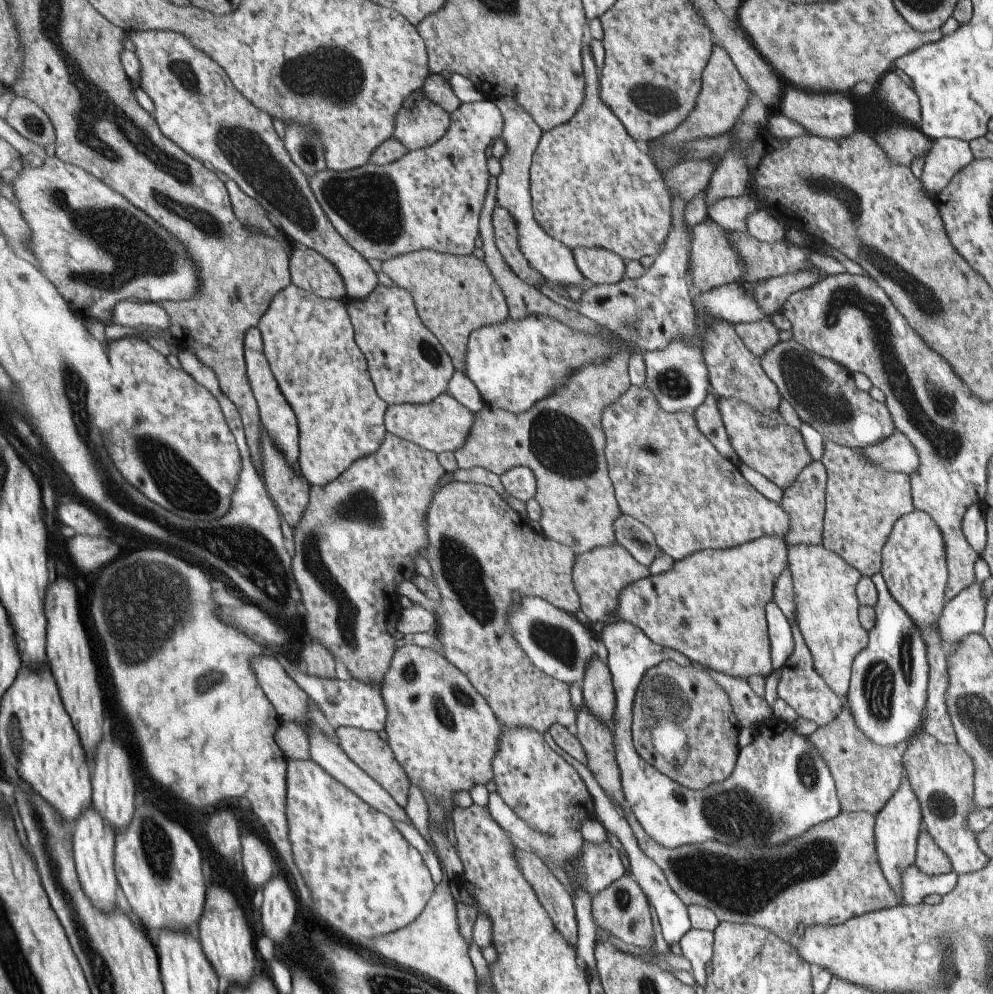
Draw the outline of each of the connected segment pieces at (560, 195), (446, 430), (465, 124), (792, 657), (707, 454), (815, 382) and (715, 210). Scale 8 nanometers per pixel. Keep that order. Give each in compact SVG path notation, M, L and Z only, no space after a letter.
M585 25L580 50L585 100L571 120L542 132L531 156L528 172L531 214L547 236L559 240L570 251L577 247L601 247L613 251L623 260L639 260L644 256L655 258L671 226L670 196L661 172L646 150L627 134L619 119L601 102L597 70L589 52L591 40Z
M449 393L439 394L427 404L394 404L386 406L383 424L387 433L415 443L434 453L453 452L463 446L473 424L473 413L461 406Z
M479 100L471 104L460 104L449 115L447 132L425 148L407 152L389 164L365 163L346 171L332 171L327 168L306 178L315 200L329 219L335 232L369 260L387 260L421 249L434 250L455 256L471 255L478 235L478 220L489 181L485 166L489 142L500 138L502 116L492 100Z
M791 622L788 625L790 626L791 638L793 638L793 652L783 662L783 666L778 667L779 682L775 686L775 696L779 700L783 700L797 716L811 720L820 727L831 722L841 712L843 700L835 696L829 686L823 682L823 678L815 672L809 650L803 642L796 622Z
M630 384L629 388L627 388L615 402L611 402L609 406L603 408L603 414L601 414L601 430L603 430L605 438L605 448L603 448L603 452L607 464L607 474L609 480L611 480L613 494L620 512L644 524L653 535L653 540L658 550L667 554L670 561L681 560L681 558L685 558L691 553L705 549L730 549L734 546L754 541L761 536L777 536L777 538L780 538L782 541L783 538L787 536L787 530L789 530L789 516L783 512L783 508L779 506L779 503L769 501L757 492L757 490L741 476L738 467L731 464L727 458L723 458L723 456L711 446L709 440L697 430L692 412L679 410L678 413L667 414L667 412L663 412L663 410L657 406L655 398L651 396L651 392L649 392L645 386L642 384L638 386Z
M792 338L779 341L759 359L763 372L777 387L779 396L791 404L803 424L809 424L825 441L863 449L887 438L895 430L885 404L855 387L848 370L812 353Z
M743 195L715 200L705 209L704 215L723 229L746 233L745 218L759 210L761 208L755 205L755 201L749 195Z

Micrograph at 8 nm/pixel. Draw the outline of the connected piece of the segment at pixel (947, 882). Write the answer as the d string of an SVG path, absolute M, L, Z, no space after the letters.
M914 864L901 874L901 896L906 905L916 905L930 894L943 896L955 888L957 875L951 871L935 876L923 874Z

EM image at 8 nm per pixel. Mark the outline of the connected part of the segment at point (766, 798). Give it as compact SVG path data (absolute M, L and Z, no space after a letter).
M612 621L603 626L599 632L599 640L607 651L607 670L610 672L613 696L615 697L615 708L613 720L611 720L612 745L615 764L619 770L619 784L623 790L626 806L632 812L632 816L639 822L643 832L649 838L653 838L659 846L677 848L687 844L699 844L707 840L717 840L723 844L733 844L742 848L761 848L761 846L781 846L789 842L791 838L797 838L810 830L812 826L819 825L837 816L841 810L835 792L833 778L827 763L817 754L817 750L809 744L809 740L801 734L797 734L790 724L785 724L775 718L762 724L757 724L752 729L752 742L740 748L731 771L721 782L716 782L702 788L701 790L689 790L667 776L657 772L653 766L649 766L641 756L635 752L631 740L631 708L642 676L652 666L661 661L673 660L679 666L687 666L690 660L673 650L651 642L642 632L629 624L629 622Z

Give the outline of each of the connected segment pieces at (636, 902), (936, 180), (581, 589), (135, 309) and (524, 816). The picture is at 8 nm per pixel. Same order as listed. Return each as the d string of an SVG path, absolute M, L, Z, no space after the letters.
M628 874L611 882L607 888L597 892L590 898L590 915L597 928L609 932L625 944L651 948L655 944L655 930L651 922L651 909L647 904L645 894L637 886L637 882Z
M949 137L932 141L919 177L919 182L927 190L929 198L933 200L947 186L953 175L973 159L968 141Z
M619 542L611 546L595 547L586 553L576 555L572 566L572 581L579 599L580 610L589 620L590 627L595 626L597 622L606 624L605 621L610 618L610 614L615 614L619 592L625 586L647 575L649 568L639 564Z
M122 299L111 308L111 318L108 324L117 324L133 328L133 326L148 326L154 329L169 328L167 312L154 300L131 302Z
M503 724L499 730L495 756L489 762L495 793L533 830L557 838L565 832L575 833L579 838L581 824L594 818L594 804L575 769L535 730L527 726L507 728Z

